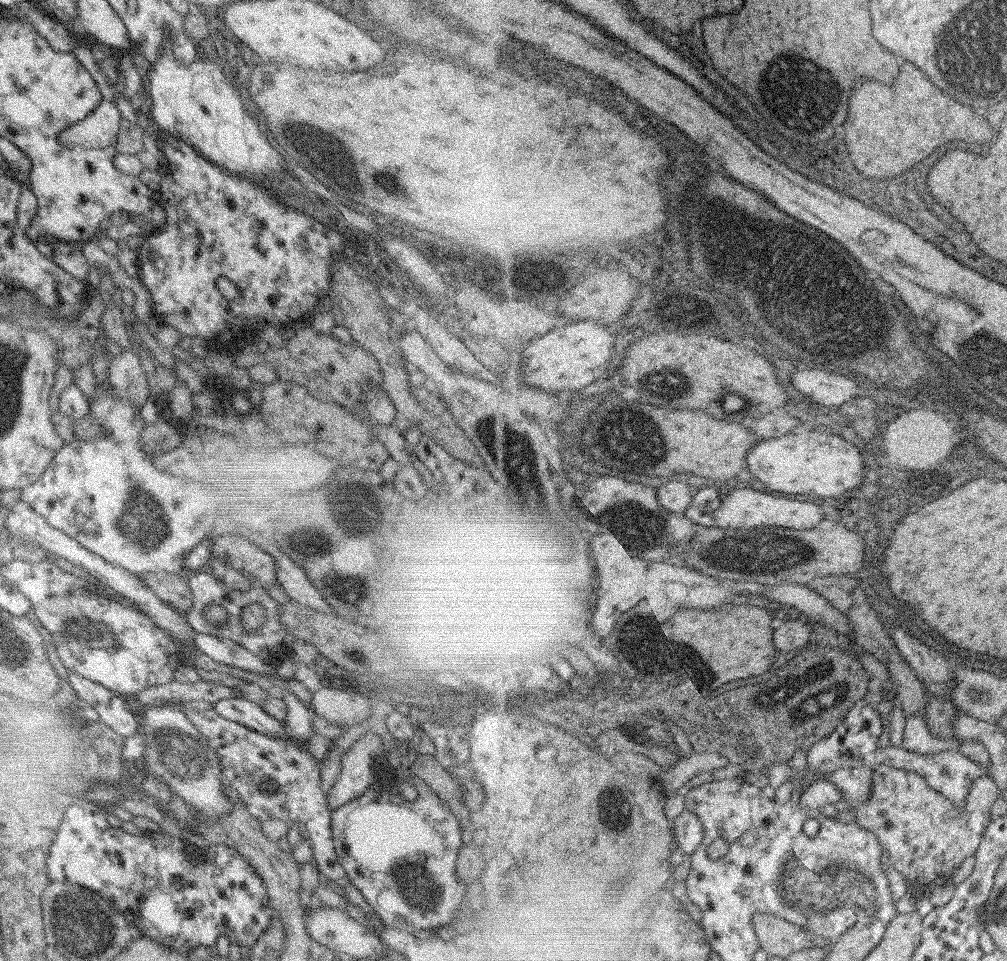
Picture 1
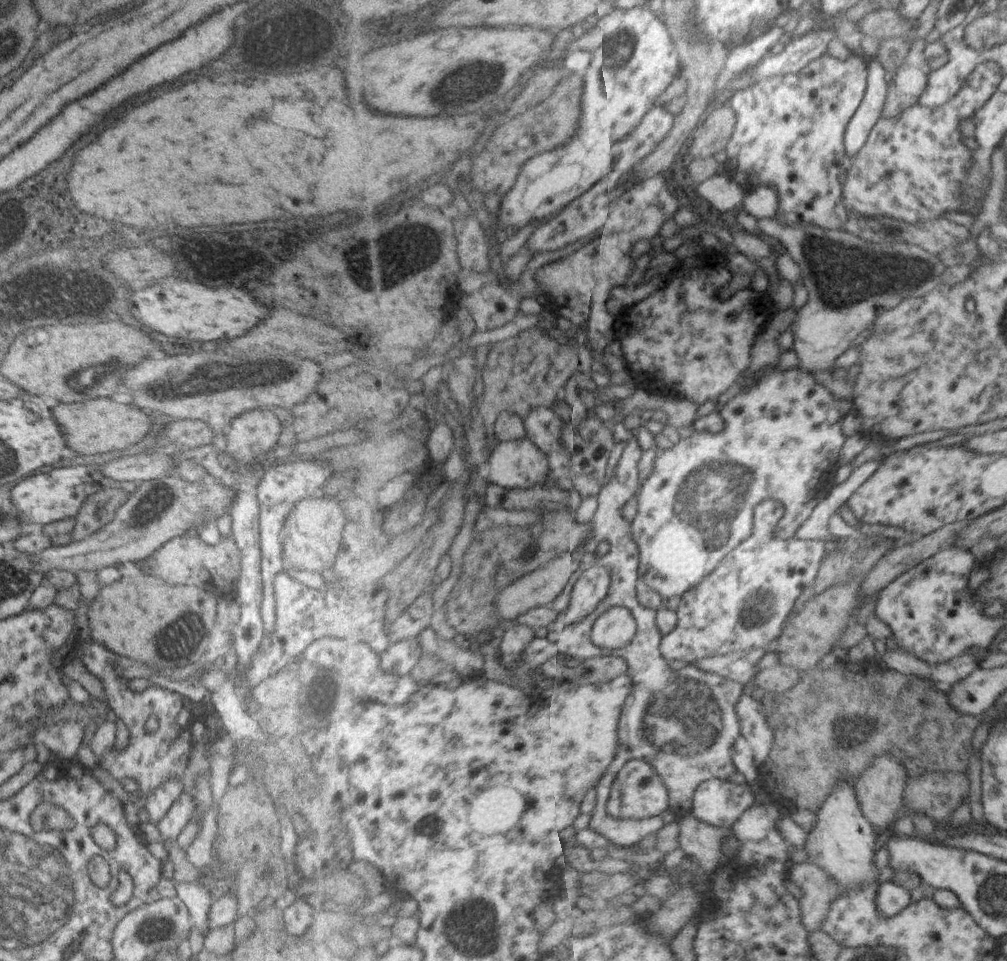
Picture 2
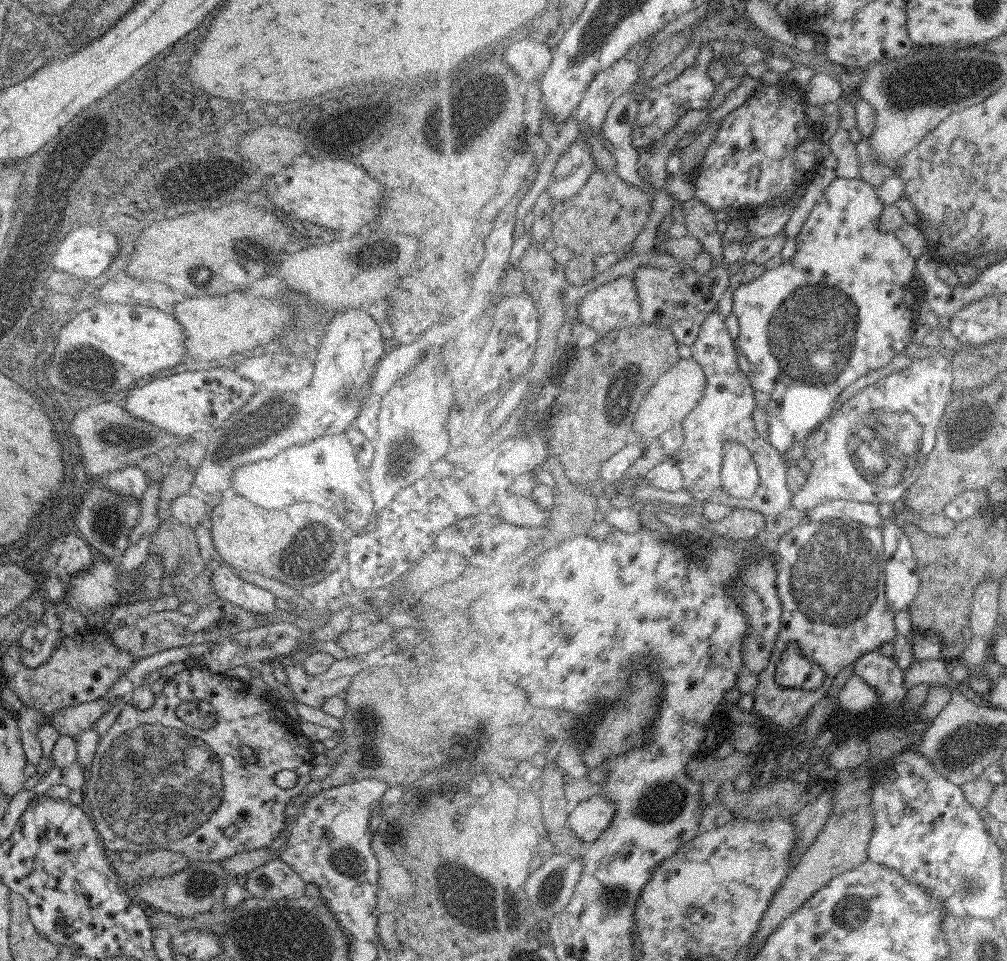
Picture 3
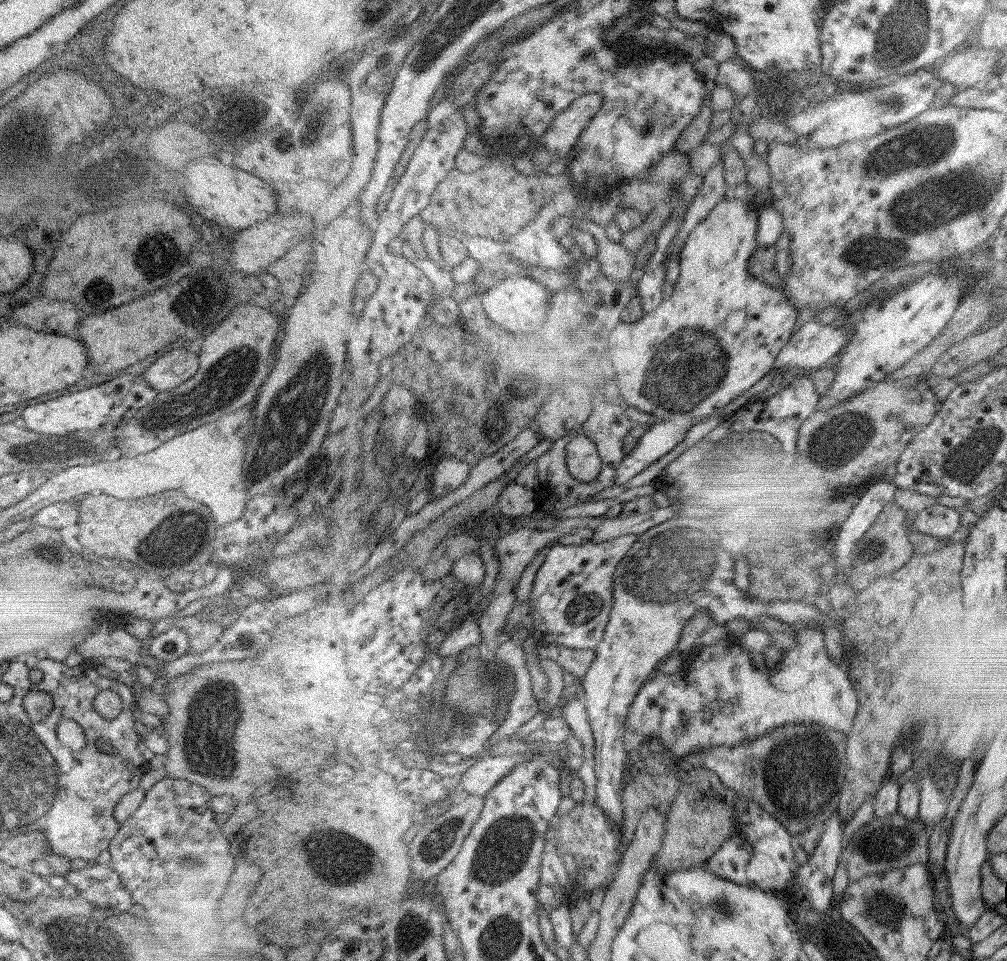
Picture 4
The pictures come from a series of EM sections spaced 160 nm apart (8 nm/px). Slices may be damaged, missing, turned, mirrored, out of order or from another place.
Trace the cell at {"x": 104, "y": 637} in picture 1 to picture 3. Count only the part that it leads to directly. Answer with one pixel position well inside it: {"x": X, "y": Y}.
{"x": 878, "y": 446}

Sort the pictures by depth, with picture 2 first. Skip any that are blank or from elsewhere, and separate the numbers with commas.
2, 3, 4, 1

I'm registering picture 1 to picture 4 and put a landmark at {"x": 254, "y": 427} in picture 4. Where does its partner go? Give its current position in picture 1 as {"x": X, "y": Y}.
{"x": 593, "y": 551}

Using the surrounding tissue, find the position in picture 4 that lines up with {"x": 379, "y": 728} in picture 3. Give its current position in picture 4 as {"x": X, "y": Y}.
{"x": 226, "y": 722}

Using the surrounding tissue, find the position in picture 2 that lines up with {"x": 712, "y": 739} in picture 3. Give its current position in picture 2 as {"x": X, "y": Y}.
{"x": 532, "y": 890}

